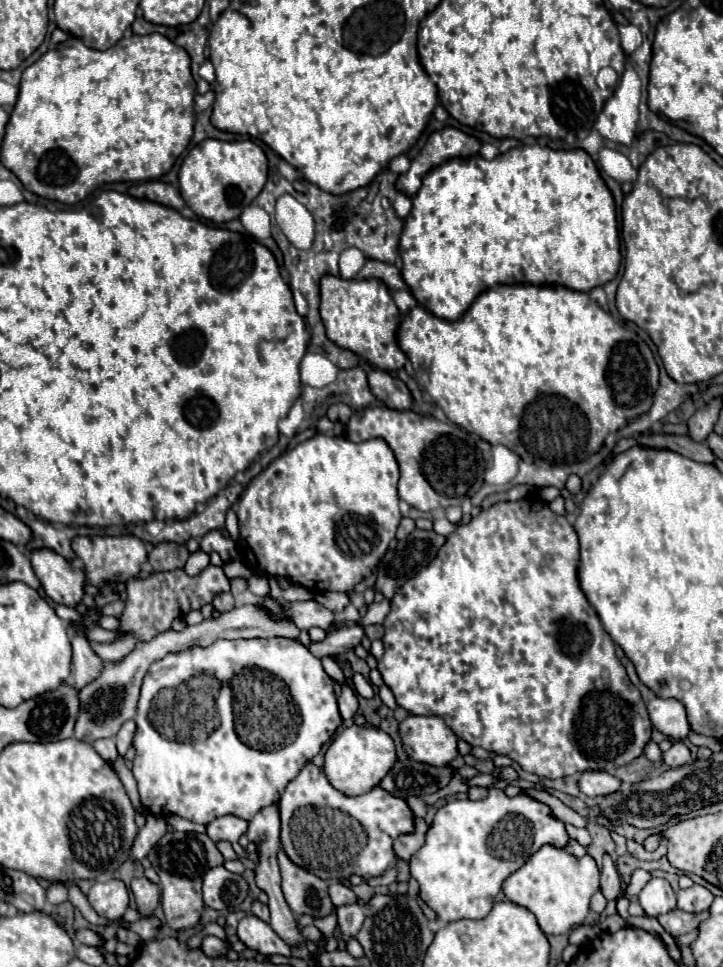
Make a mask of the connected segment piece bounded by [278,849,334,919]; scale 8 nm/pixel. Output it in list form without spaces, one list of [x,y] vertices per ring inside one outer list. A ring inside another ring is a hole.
[[[280,849],[278,863],[282,873],[282,891],[286,903],[296,915],[312,915],[316,919],[326,917],[334,905],[328,897],[328,883],[316,877],[312,871],[294,865],[288,855]]]

